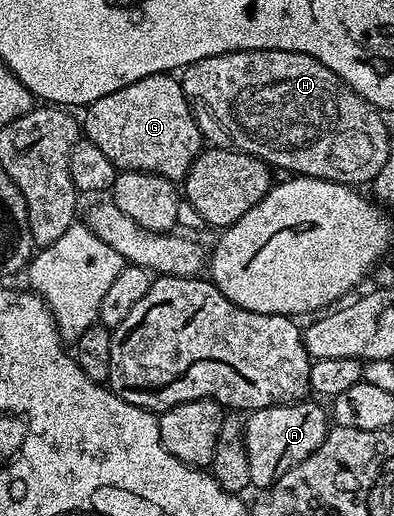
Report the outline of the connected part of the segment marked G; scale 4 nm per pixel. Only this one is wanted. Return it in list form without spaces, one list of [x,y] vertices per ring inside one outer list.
[[[159,72],[106,98],[98,98],[83,109],[82,132],[121,172],[153,172],[173,182],[183,181],[206,141],[192,113],[193,105],[175,75]]]

